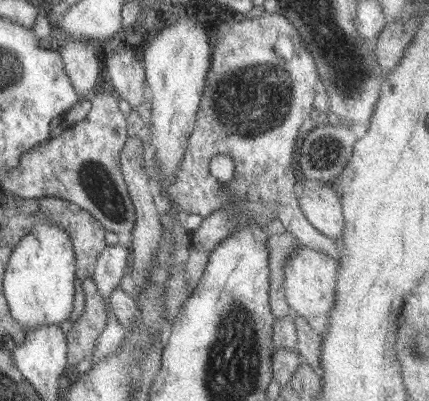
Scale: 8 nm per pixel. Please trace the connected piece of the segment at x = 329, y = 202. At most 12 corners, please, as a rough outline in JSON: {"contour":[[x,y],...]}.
{"contour":[[331,183],[298,187],[298,204],[313,227],[332,240],[345,220]]}

